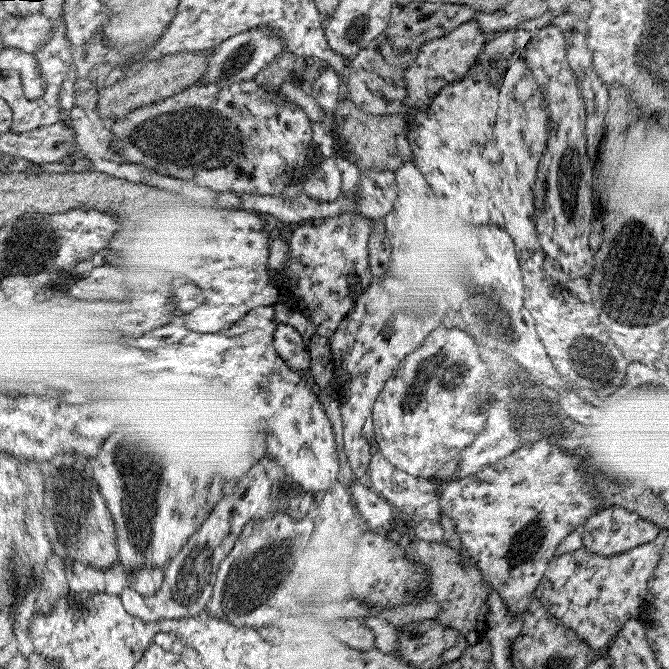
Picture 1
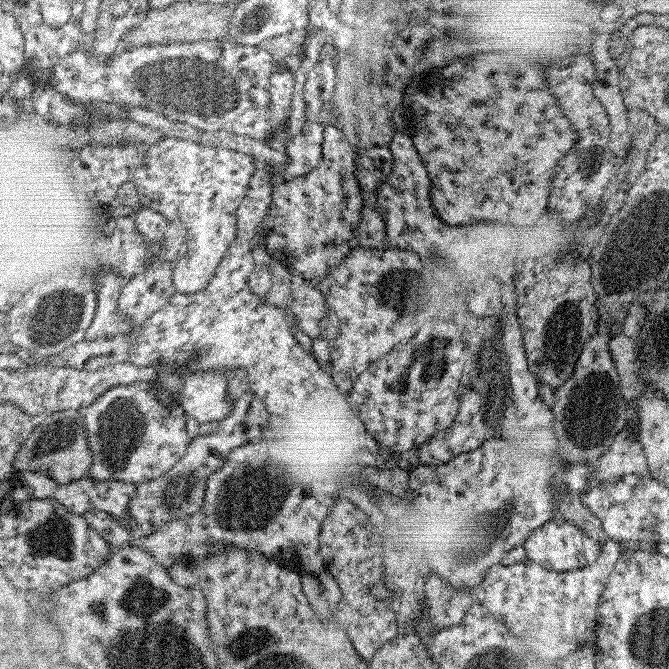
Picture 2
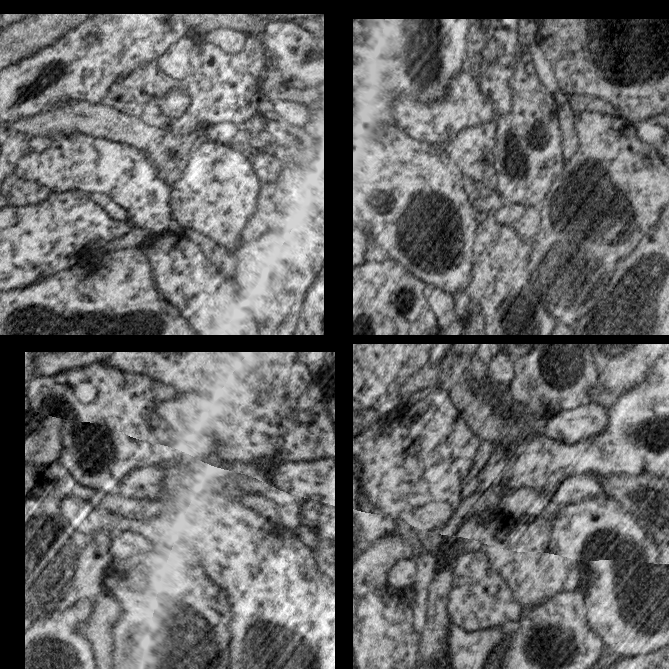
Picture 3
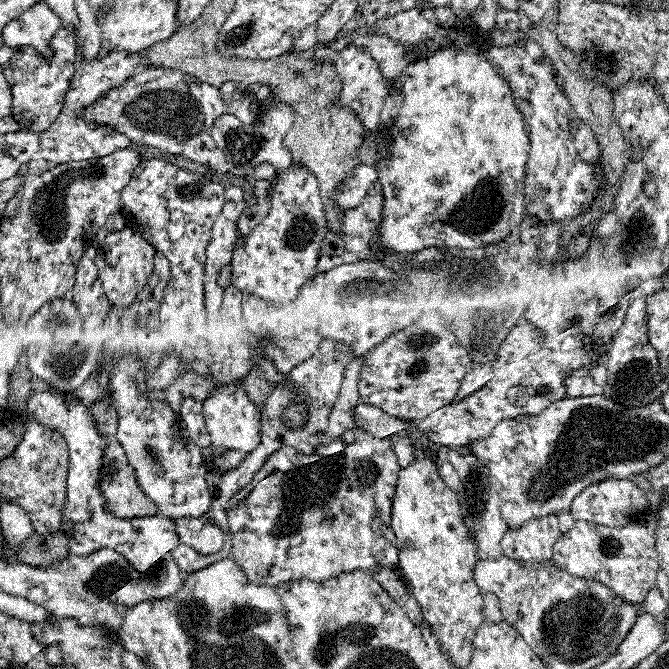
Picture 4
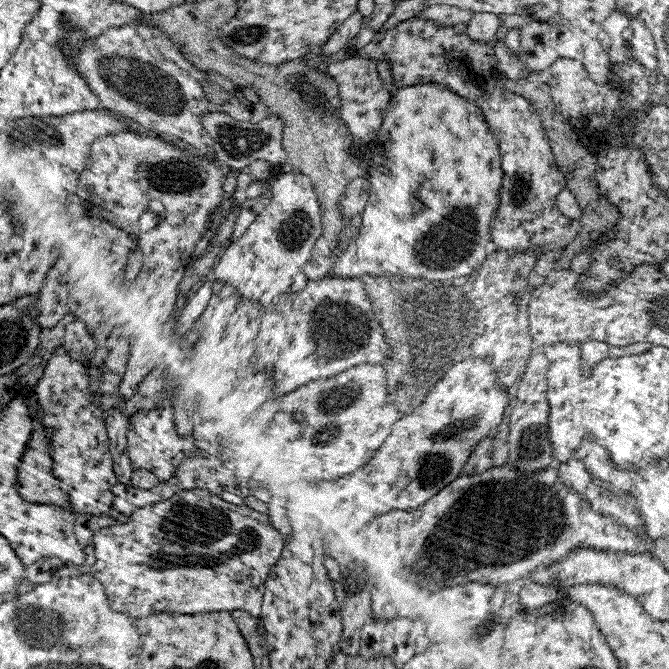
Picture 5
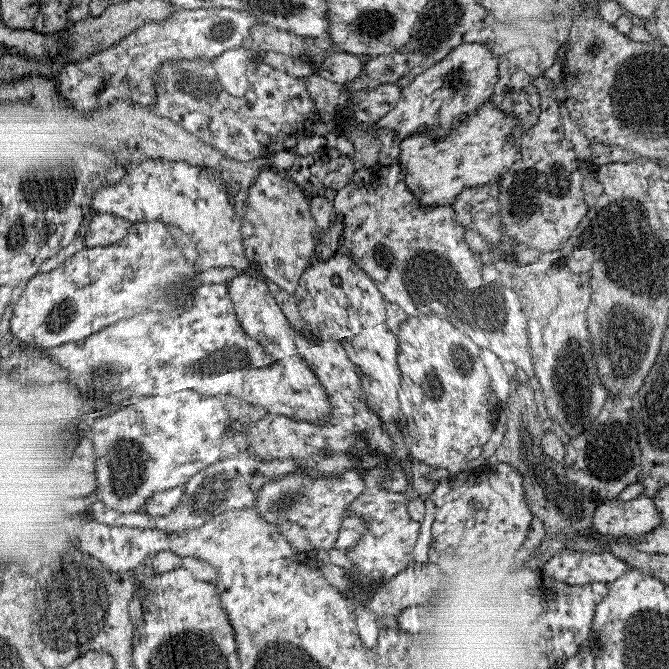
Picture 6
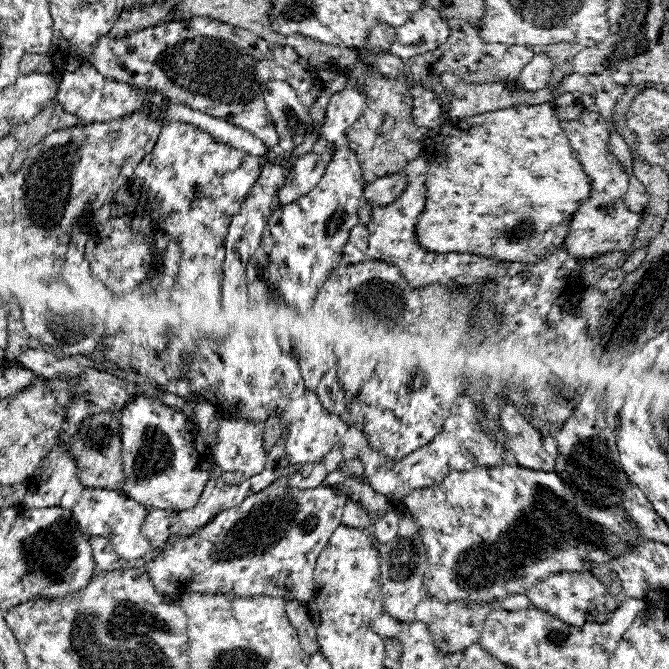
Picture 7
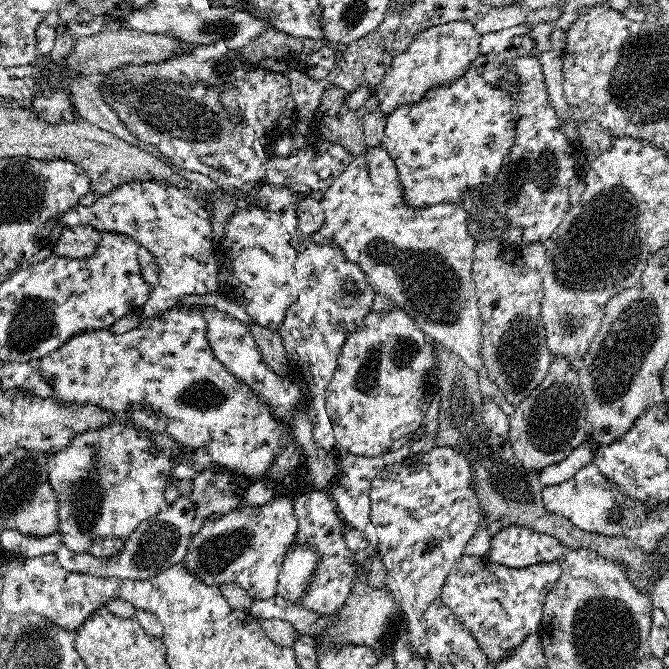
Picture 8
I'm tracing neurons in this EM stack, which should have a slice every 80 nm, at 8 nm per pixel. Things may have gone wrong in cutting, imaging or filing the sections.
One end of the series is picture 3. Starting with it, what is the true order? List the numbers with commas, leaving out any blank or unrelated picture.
3, 6, 8, 1, 2, 7, 4, 5

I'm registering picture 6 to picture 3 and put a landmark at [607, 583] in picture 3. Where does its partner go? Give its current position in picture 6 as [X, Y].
[617, 651]

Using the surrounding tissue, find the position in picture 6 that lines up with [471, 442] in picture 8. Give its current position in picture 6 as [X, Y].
[532, 461]

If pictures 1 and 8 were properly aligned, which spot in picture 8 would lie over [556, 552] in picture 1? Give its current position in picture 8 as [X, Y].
[462, 554]

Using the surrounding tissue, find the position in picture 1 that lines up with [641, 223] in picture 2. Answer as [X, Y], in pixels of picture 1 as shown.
[625, 267]

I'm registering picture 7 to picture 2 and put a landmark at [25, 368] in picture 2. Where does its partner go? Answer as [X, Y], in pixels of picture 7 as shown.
[52, 364]

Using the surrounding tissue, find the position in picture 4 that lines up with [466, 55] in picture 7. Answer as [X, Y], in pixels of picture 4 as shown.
[386, 11]

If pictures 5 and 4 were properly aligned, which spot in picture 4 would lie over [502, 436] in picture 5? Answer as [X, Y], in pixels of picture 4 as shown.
[602, 372]

